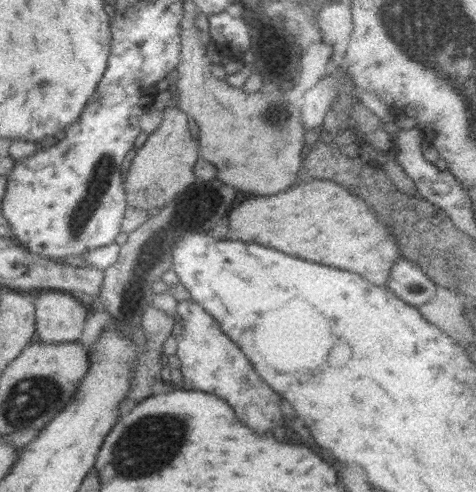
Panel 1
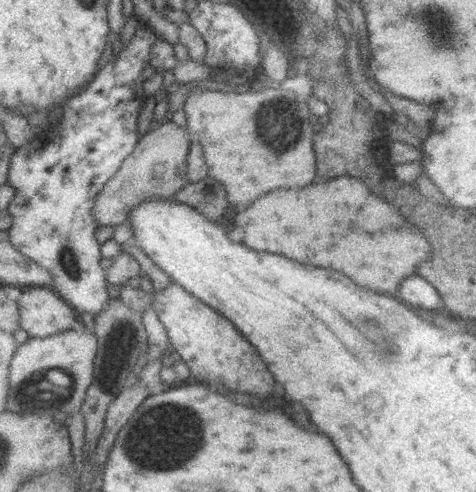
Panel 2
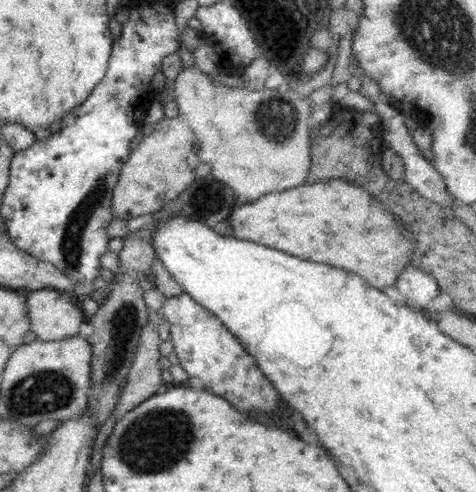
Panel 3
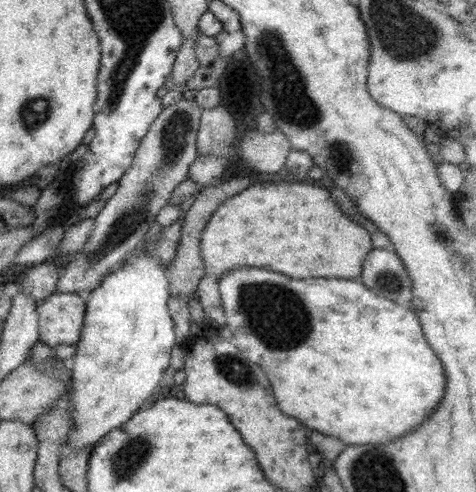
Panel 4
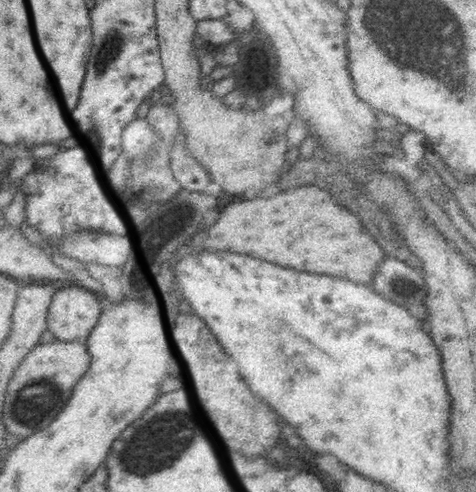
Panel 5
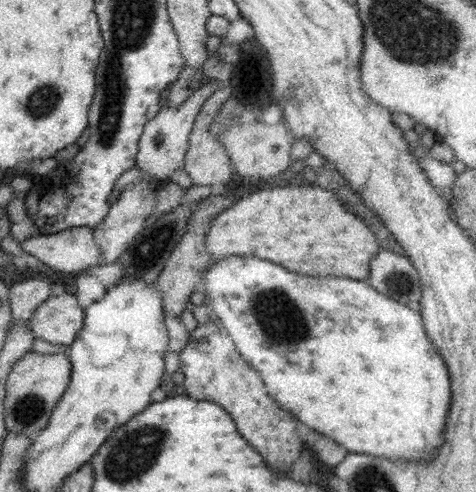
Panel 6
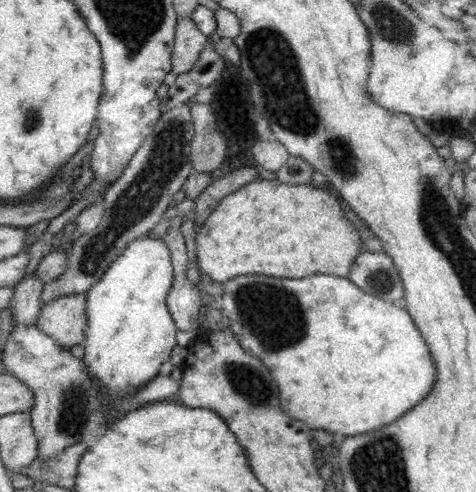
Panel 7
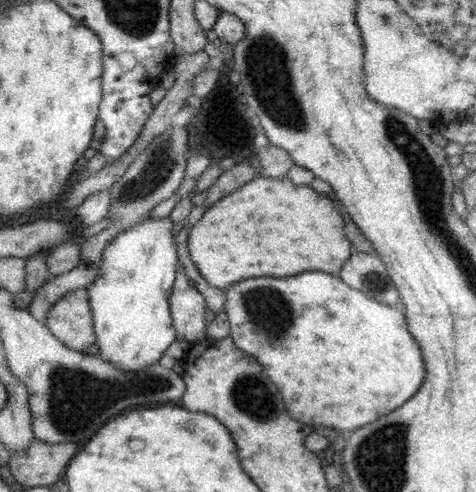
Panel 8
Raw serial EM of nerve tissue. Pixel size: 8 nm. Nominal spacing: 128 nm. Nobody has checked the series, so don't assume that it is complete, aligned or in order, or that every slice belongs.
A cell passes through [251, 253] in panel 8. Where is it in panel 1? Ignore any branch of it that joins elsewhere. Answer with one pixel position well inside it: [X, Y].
[334, 228]

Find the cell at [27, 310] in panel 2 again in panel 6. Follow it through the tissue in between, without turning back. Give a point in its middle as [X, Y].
[59, 321]

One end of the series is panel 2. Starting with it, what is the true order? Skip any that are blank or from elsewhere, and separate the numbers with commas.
2, 3, 1, 5, 6, 4, 7, 8

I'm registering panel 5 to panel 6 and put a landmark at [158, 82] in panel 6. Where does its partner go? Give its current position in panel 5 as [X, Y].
[141, 89]

